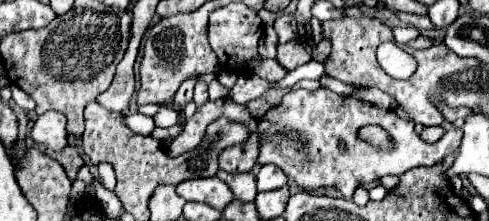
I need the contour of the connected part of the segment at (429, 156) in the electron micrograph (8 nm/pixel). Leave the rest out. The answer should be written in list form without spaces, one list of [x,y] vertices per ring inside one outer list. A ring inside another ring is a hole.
[[[319,88],[315,92],[309,92],[309,90],[289,92],[283,98],[283,102],[277,108],[269,110],[265,114],[265,118],[259,122],[259,136],[261,136],[261,154],[259,154],[259,164],[261,166],[263,164],[277,164],[287,174],[287,178],[293,178],[305,190],[311,190],[311,188],[317,188],[317,186],[333,186],[333,188],[341,190],[343,198],[351,198],[359,184],[375,182],[383,176],[387,176],[387,174],[401,176],[403,172],[407,172],[411,168],[417,168],[417,166],[439,164],[445,156],[453,154],[461,144],[461,130],[459,128],[447,128],[447,132],[443,134],[443,138],[439,142],[427,144],[415,132],[415,124],[407,122],[407,120],[401,120],[393,110],[377,108],[369,102],[339,96],[339,94],[331,92],[329,88]],[[367,124],[379,124],[391,136],[393,150],[389,150],[389,152],[377,150],[377,148],[371,148],[369,142],[361,140],[357,136],[357,132],[359,132],[359,128],[363,128]],[[341,142],[345,144],[345,152],[339,150]]]

